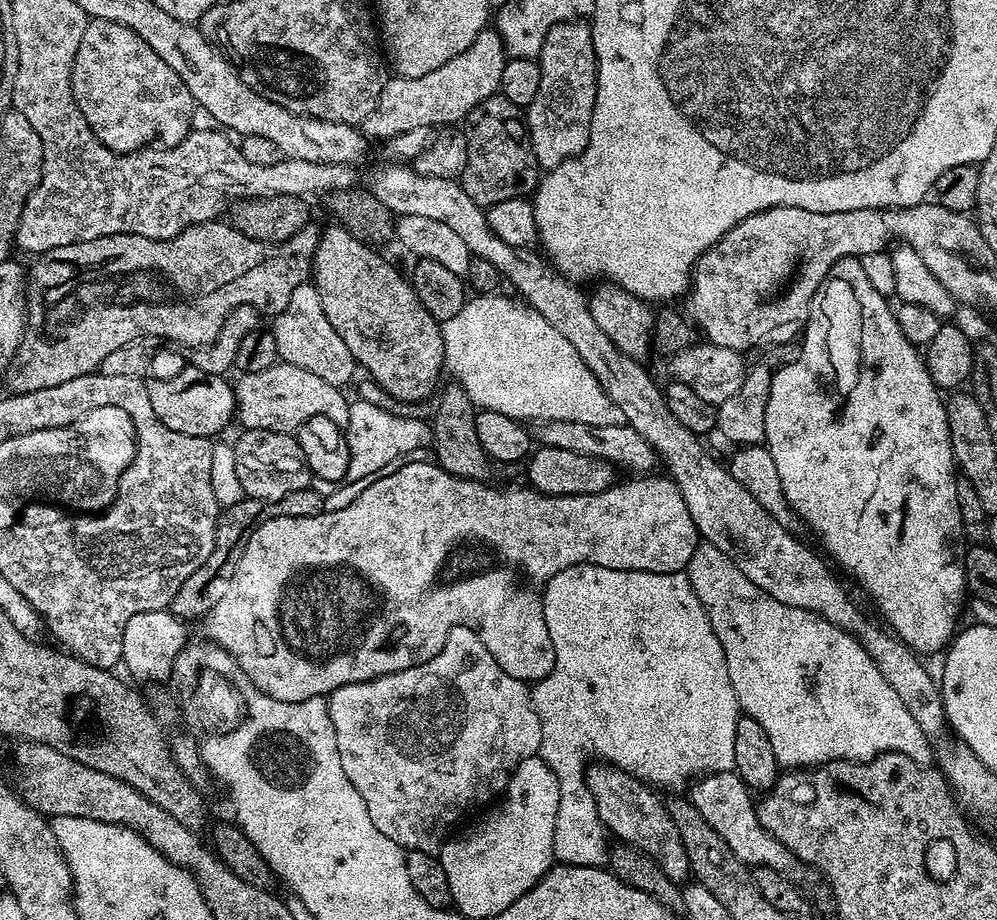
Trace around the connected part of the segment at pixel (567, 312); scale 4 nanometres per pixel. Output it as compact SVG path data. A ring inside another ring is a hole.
M392 162L389 165L389 168L382 169L377 174L376 181L370 184L370 191L377 196L379 202L384 202L397 217L422 214L422 218L434 218L438 222L446 222L446 226L450 226L450 230L454 230L458 233L458 238L462 238L462 242L466 242L473 257L486 262L494 262L501 277L507 283L509 280L525 296L520 295L526 304L537 311L542 318L546 318L546 321L550 322L554 329L560 330L567 341L573 343L574 348L581 355L582 361L592 371L594 378L600 381L600 385L604 387L604 392L614 402L614 406L618 406L622 410L626 423L634 430L638 430L638 434L642 434L642 438L646 438L646 442L650 442L650 446L656 451L659 461L668 467L666 469L667 475L678 486L678 490L686 502L686 510L690 510L690 518L694 522L697 533L707 543L718 546L718 550L722 550L722 554L726 554L732 559L734 566L738 566L738 570L742 570L742 574L746 578L750 578L750 582L754 582L754 586L766 590L766 594L778 598L778 602L824 616L826 622L830 622L856 637L862 647L870 654L870 658L876 663L882 676L886 678L886 682L890 682L890 686L894 686L894 692L898 694L898 698L902 698L906 710L910 710L910 714L914 714L918 726L922 726L924 733L929 738L936 738L936 736L946 732L944 703L940 697L940 686L934 676L931 676L924 669L924 664L920 661L923 659L913 652L903 640L889 634L883 627L880 629L878 625L871 624L860 613L859 606L848 597L847 590L844 589L839 578L828 569L827 564L799 540L801 537L797 533L783 528L759 504L754 498L754 494L750 494L750 490L746 490L746 486L742 486L742 482L733 478L731 471L725 465L723 468L700 445L703 443L697 436L690 430L686 430L686 426L682 426L674 418L674 414L670 414L661 385L658 386L652 381L651 374L643 368L645 365L639 360L622 354L622 350L618 350L618 346L614 346L614 342L610 342L610 338L606 338L606 334L602 334L598 322L594 322L594 314L588 308L585 293L580 293L576 289L579 287L573 281L561 276L539 251L532 248L515 248L510 246L510 242L502 242L502 238L498 238L498 234L494 234L490 230L485 209L474 203L473 199L466 194L459 179L420 176L412 166L405 166L400 162Z

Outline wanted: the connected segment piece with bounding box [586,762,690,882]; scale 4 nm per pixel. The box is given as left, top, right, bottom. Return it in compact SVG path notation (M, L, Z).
M601 762L597 768L589 767L586 779L590 794L594 798L594 806L598 806L600 821L617 841L654 858L654 862L658 862L660 869L672 880L684 882L689 879L686 846L682 846L678 826L674 826L674 818L670 818L665 801L660 801L655 796L657 793L649 785L631 772L625 772L624 769L607 762Z

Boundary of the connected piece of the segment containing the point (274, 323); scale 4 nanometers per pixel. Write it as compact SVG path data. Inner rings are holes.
M309 282L298 286L294 294L290 294L290 302L286 302L286 310L282 310L271 321L270 330L274 340L278 342L280 360L290 366L302 366L302 370L310 370L317 378L323 378L337 386L345 386L358 372L355 358L346 350L346 342L338 338L338 330L330 326L326 319L326 310L322 310L322 298L318 298L315 284Z

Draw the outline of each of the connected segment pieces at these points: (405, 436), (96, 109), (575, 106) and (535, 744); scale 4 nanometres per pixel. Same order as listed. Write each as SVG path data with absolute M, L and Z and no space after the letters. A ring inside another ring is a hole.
M353 399L348 406L346 435L350 450L350 466L346 470L344 480L358 482L367 481L391 469L397 462L416 454L411 452L416 452L419 448L427 449L432 439L432 429L416 416L399 416L398 413L387 412L368 400Z
M89 19L85 23L82 46L78 46L72 67L72 93L90 130L94 130L96 137L115 152L136 152L157 142L171 146L188 137L193 127L194 101L182 78L178 78L178 74L174 74L174 70L170 70L170 66L166 66L166 62L162 62L162 58L158 58L158 54L154 54L154 50L150 50L150 46L146 46L138 34L134 34L134 30L118 22Z
M579 19L556 24L545 34L538 63L542 74L542 86L538 86L538 95L526 109L526 119L536 163L541 169L547 170L556 168L559 164L568 164L573 160L586 147L592 133L592 115L596 101L596 55L591 27Z
M466 628L453 630L444 644L444 649L434 658L401 672L386 674L350 686L342 686L330 693L327 702L330 720L334 722L334 734L338 742L338 758L342 762L342 770L346 770L346 778L350 778L350 782L354 782L354 790L358 790L358 794L362 794L362 802L366 802L366 810L370 810L370 822L374 822L374 826L378 826L378 830L383 836L390 838L408 852L439 853L446 837L453 831L451 828L459 822L460 815L467 808L474 807L475 804L485 803L484 805L487 805L489 802L495 801L507 788L514 769L526 758L539 753L544 733L540 728L536 707L532 704L529 685L506 674L479 640L478 634L474 630Z

